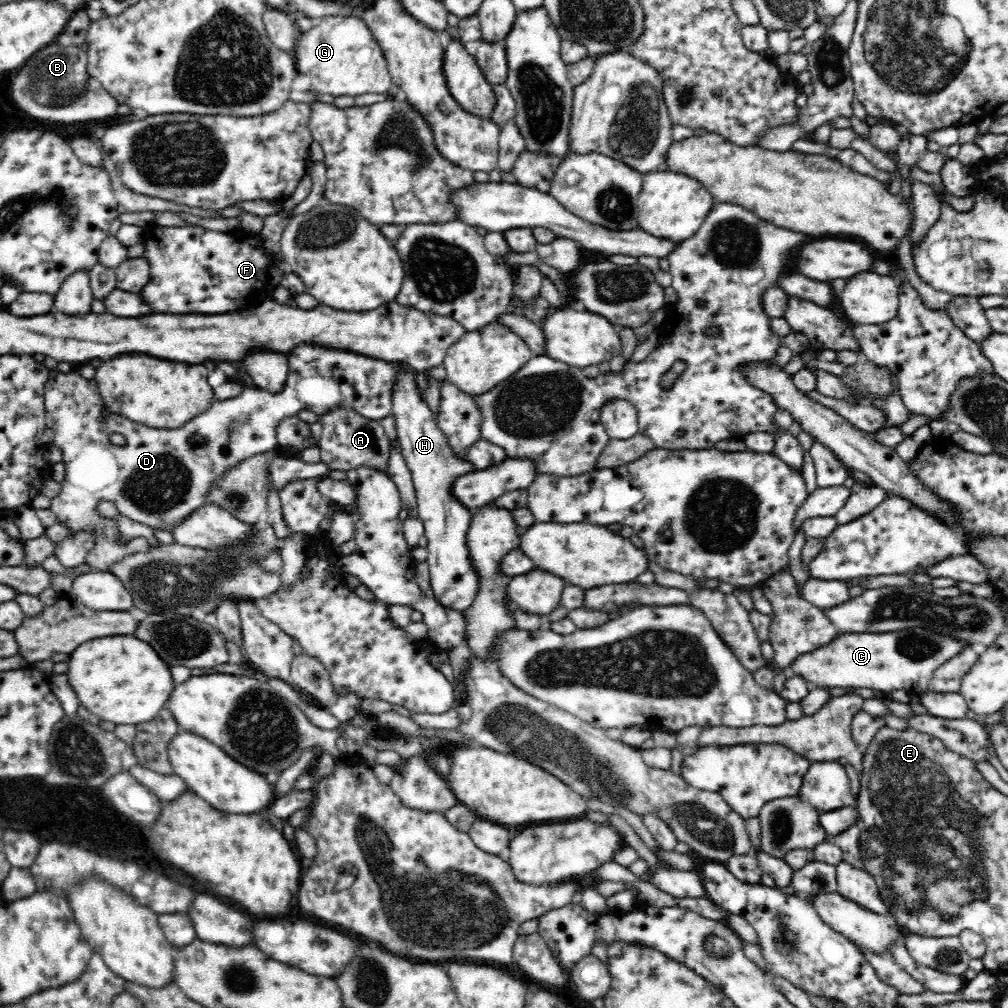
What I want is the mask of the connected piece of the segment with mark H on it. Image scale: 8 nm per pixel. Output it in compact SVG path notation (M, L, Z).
M398 363L398 376L396 376L396 384L394 384L394 394L392 394L392 418L396 423L397 438L401 453L408 465L415 486L415 496L417 499L417 510L420 521L424 523L424 534L428 541L426 548L428 549L428 569L430 569L430 582L433 594L435 594L436 602L444 605L448 609L456 609L465 611L476 598L476 594L480 592L480 576L474 569L471 562L471 555L468 551L467 533L473 518L470 509L466 508L462 502L452 493L456 478L464 474L468 474L475 468L468 462L464 461L452 451L452 447L448 445L446 435L442 433L440 427L436 424L436 415L430 411L425 400L422 400L417 390L415 381L416 370L413 370L407 364Z

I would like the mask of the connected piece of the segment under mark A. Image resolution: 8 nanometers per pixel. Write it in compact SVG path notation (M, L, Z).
M347 404L317 416L316 420L324 427L318 439L318 446L321 460L328 465L330 471L336 469L347 471L366 465L387 472L390 442L378 420L362 416Z

